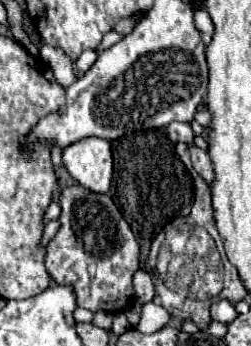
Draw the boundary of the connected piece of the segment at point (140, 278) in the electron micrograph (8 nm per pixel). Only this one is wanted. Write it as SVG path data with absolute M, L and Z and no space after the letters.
M137 269L135 275L133 275L133 287L135 287L135 295L137 295L137 301L143 305L143 303L149 303L153 301L153 281L151 281L151 275L145 271L145 269Z

